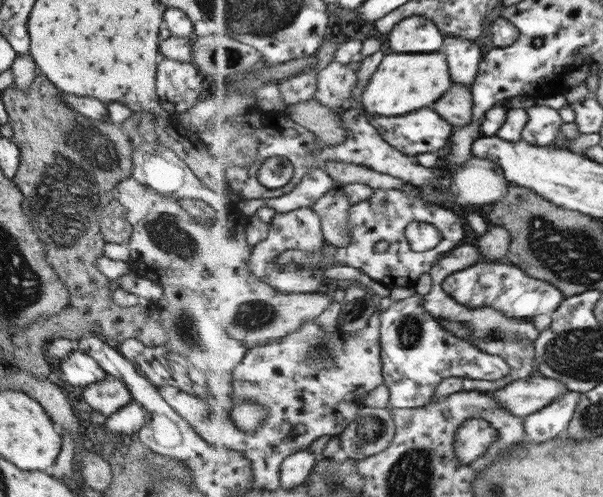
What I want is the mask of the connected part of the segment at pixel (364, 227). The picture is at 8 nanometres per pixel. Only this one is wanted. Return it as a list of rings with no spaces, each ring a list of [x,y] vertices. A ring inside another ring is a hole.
[[[379,188],[374,190],[367,201],[351,206],[348,228],[352,242],[349,245],[335,246],[336,250],[332,256],[321,252],[308,255],[306,251],[290,249],[280,255],[278,264],[295,262],[301,265],[309,264],[328,268],[333,267],[333,260],[336,259],[339,265],[355,267],[389,289],[414,285],[423,274],[430,273],[431,268],[443,255],[455,249],[465,239],[465,227],[463,227],[465,223],[465,217],[449,211],[439,203],[428,203],[425,199],[409,197],[401,189]],[[413,221],[432,223],[443,235],[441,243],[431,251],[413,251],[406,236],[407,226]],[[381,240],[390,243],[389,249],[385,253],[375,253],[375,243]]]

